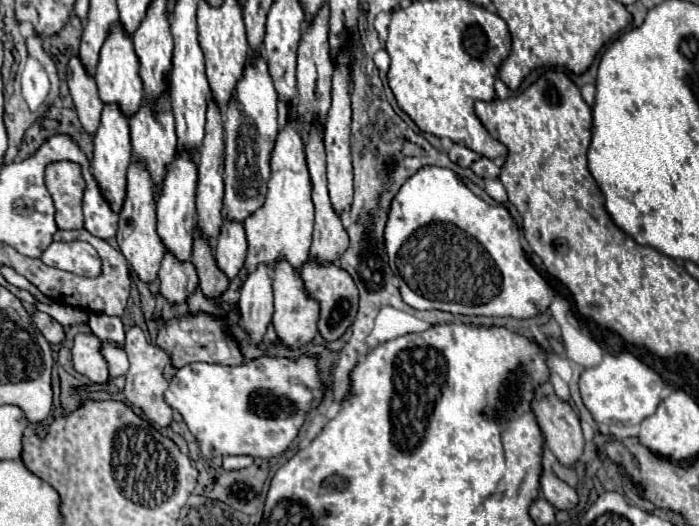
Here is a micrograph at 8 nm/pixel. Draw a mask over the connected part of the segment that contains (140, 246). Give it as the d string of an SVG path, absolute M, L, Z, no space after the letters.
M131 163L127 173L127 197L123 203L123 209L119 213L119 231L117 231L117 245L123 257L127 259L131 271L137 275L137 279L145 283L153 283L157 279L157 271L161 265L161 259L165 255L165 247L155 231L155 185L151 183L147 171L143 169L143 163Z

